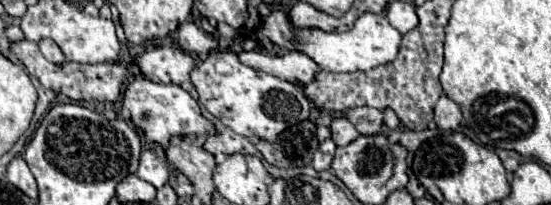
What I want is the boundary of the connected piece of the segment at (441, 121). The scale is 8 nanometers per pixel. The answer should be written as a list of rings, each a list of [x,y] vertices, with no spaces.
[[[445,93],[441,95],[441,99],[435,105],[435,123],[439,129],[445,131],[455,131],[463,121],[461,109],[457,103],[453,103]]]

